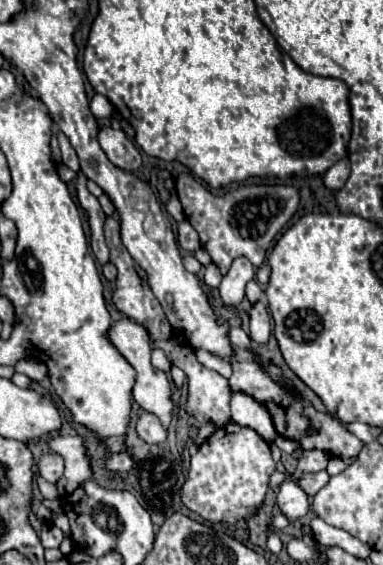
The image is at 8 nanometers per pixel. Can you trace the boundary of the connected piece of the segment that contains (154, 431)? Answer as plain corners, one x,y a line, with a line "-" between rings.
143,411
137,419
137,435
145,441
145,443
161,443
167,439
167,431
163,429
161,421
153,415

